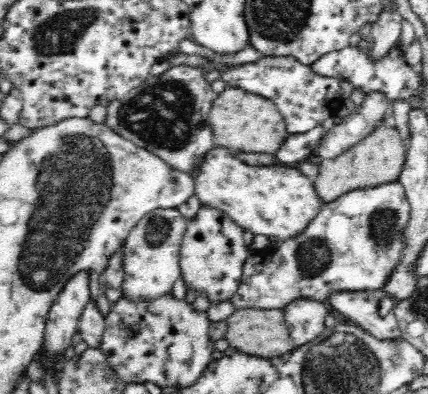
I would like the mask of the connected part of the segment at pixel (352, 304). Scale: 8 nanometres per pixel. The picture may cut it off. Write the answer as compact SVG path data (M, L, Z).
M384 289L361 292L342 292L331 296L332 308L353 320L363 330L381 340L402 338L394 310L398 298Z

